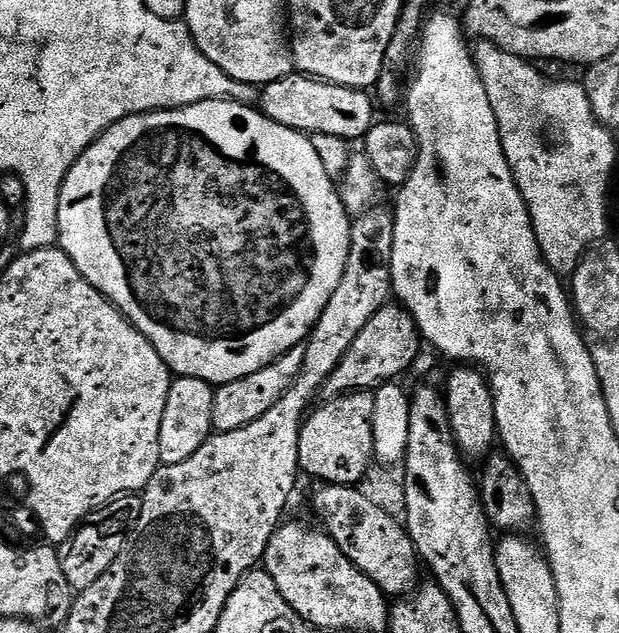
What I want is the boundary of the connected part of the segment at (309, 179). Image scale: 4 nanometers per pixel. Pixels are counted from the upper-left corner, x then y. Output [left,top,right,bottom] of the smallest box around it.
[58,100,352,386]

